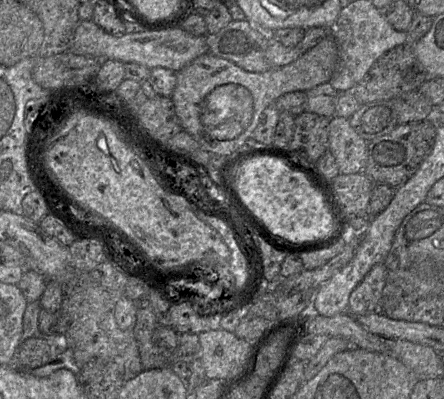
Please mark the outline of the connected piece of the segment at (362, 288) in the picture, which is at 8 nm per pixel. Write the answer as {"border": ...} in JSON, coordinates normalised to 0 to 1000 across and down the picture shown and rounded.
{"border":[[[867,662],[842,664],[788,737],[782,782],[793,792],[815,792],[856,779],[856,752],[867,709]]]}

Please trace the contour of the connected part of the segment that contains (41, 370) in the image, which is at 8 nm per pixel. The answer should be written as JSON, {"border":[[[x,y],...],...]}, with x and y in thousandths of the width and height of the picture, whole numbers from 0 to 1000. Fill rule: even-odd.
{"border":[[[90,754],[61,759],[52,792],[50,842],[23,917],[45,935],[68,937],[90,947],[108,945],[137,925],[155,927],[173,942],[178,937],[178,920],[144,850],[128,835],[104,840],[88,827],[86,787],[92,774]]]}

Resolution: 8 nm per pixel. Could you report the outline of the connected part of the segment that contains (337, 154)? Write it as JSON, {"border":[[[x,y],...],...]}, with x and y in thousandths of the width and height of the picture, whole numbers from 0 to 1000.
{"border":[[[743,296],[739,376],[752,391],[766,436],[818,431],[829,358],[797,326],[786,296]]]}

